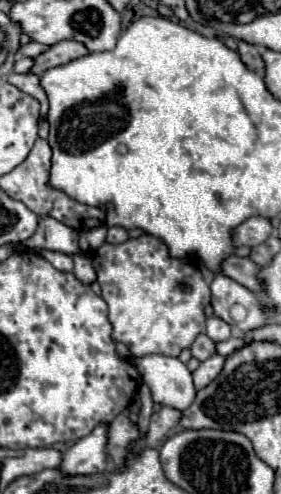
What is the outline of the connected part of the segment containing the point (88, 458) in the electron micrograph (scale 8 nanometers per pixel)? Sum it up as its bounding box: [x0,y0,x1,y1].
[59,424,109,476]

